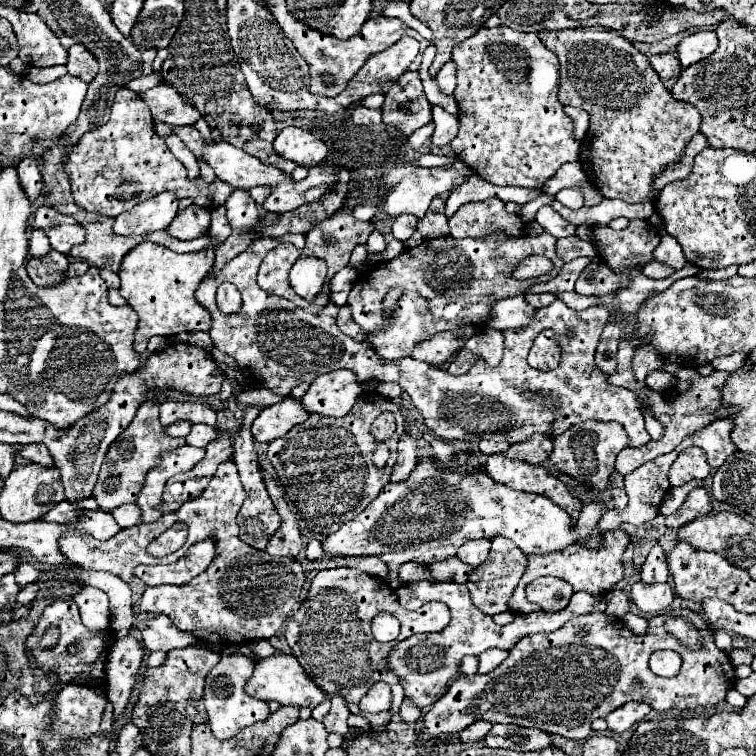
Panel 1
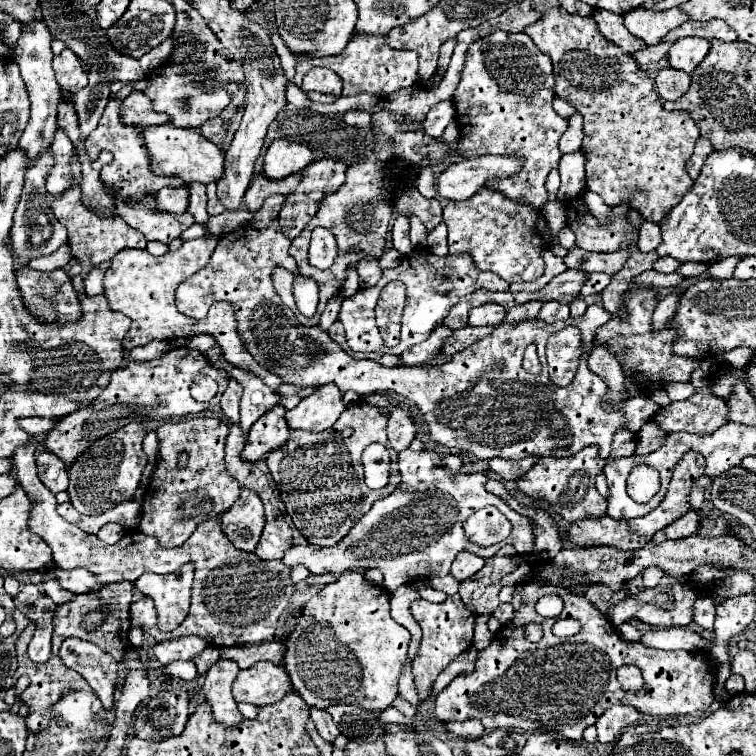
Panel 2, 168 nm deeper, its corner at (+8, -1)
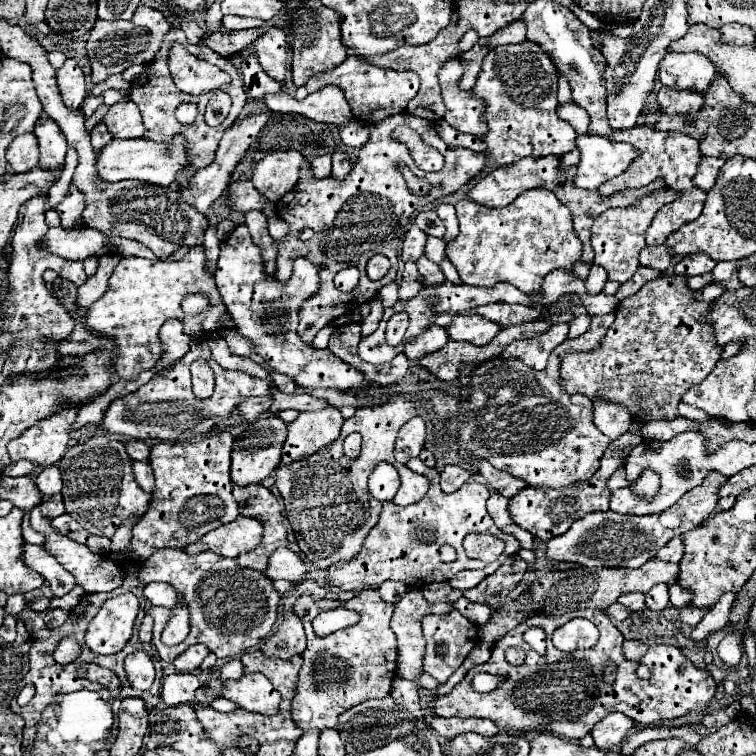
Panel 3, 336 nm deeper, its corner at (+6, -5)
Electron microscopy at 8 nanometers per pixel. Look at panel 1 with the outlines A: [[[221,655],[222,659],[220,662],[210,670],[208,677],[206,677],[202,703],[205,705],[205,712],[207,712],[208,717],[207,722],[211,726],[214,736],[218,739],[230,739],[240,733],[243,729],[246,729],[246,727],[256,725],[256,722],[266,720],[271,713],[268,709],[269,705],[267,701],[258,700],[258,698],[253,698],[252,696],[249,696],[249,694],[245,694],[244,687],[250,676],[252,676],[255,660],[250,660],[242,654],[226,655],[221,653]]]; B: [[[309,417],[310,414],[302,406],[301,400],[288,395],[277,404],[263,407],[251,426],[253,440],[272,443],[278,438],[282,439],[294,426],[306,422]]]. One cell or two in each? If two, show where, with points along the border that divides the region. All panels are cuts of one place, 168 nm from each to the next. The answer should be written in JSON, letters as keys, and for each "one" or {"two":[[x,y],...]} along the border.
{"A":"one","B":"one"}

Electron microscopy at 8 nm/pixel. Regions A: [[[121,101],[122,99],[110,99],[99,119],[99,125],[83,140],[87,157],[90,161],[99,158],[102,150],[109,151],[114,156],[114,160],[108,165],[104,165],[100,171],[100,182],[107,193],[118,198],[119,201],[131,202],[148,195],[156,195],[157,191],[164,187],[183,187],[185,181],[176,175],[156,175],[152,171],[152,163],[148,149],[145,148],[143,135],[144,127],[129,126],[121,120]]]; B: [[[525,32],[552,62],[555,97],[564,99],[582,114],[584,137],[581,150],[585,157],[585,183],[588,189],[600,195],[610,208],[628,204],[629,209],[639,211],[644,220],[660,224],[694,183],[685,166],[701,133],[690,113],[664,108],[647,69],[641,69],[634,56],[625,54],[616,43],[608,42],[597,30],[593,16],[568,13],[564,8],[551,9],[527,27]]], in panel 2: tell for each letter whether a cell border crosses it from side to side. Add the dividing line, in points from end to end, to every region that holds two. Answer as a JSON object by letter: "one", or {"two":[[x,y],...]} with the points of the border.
{"A":"one","B":"one"}

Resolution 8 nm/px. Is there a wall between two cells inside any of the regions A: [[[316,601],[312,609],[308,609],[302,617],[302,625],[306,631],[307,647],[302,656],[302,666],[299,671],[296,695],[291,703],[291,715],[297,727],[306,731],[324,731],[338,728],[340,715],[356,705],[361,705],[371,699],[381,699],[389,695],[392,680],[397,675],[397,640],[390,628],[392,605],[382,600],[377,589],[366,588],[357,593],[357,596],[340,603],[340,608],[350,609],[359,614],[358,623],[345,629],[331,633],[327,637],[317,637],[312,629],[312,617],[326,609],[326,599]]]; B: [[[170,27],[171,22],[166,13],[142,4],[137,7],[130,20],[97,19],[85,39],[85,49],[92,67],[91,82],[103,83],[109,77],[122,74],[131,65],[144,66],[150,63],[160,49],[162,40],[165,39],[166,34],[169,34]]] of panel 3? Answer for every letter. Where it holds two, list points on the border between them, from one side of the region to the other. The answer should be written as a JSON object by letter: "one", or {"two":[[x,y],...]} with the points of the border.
{"A":"one","B":"one"}

